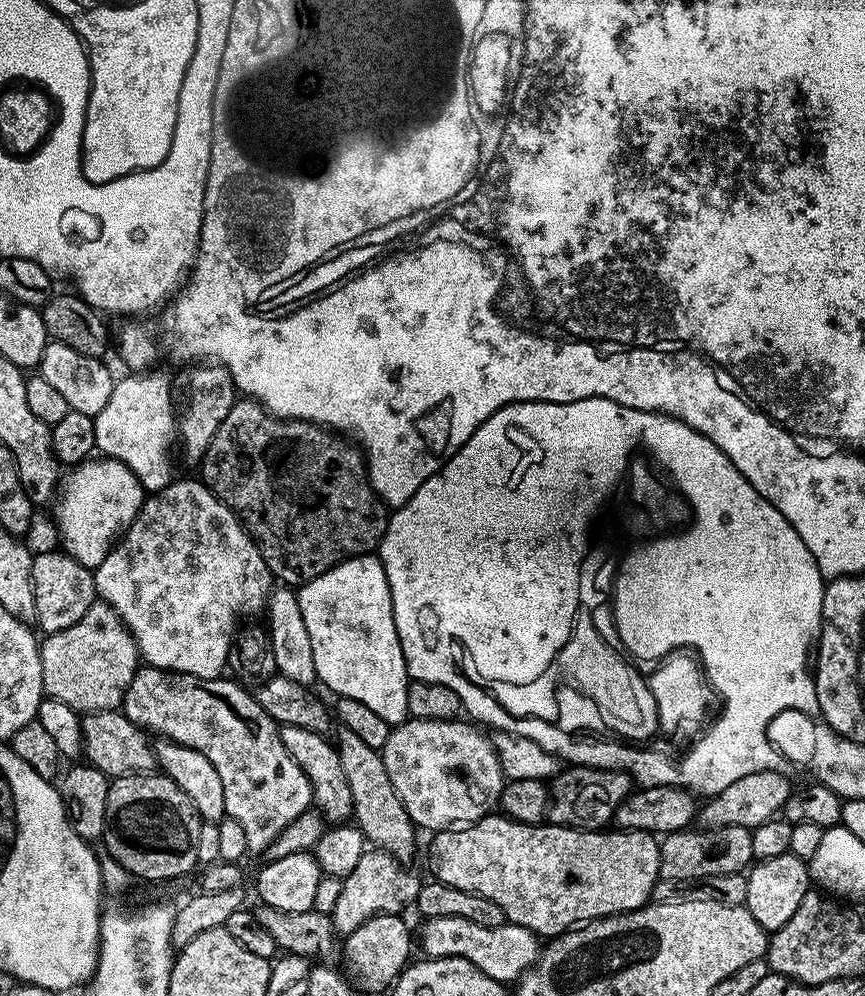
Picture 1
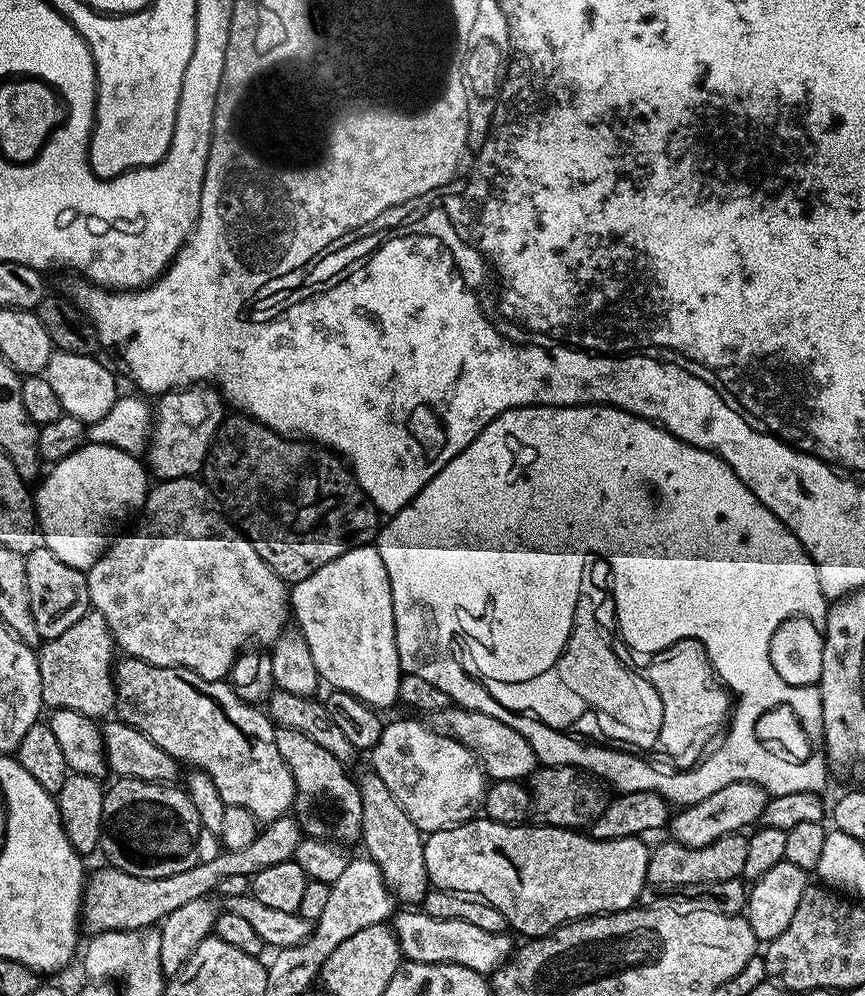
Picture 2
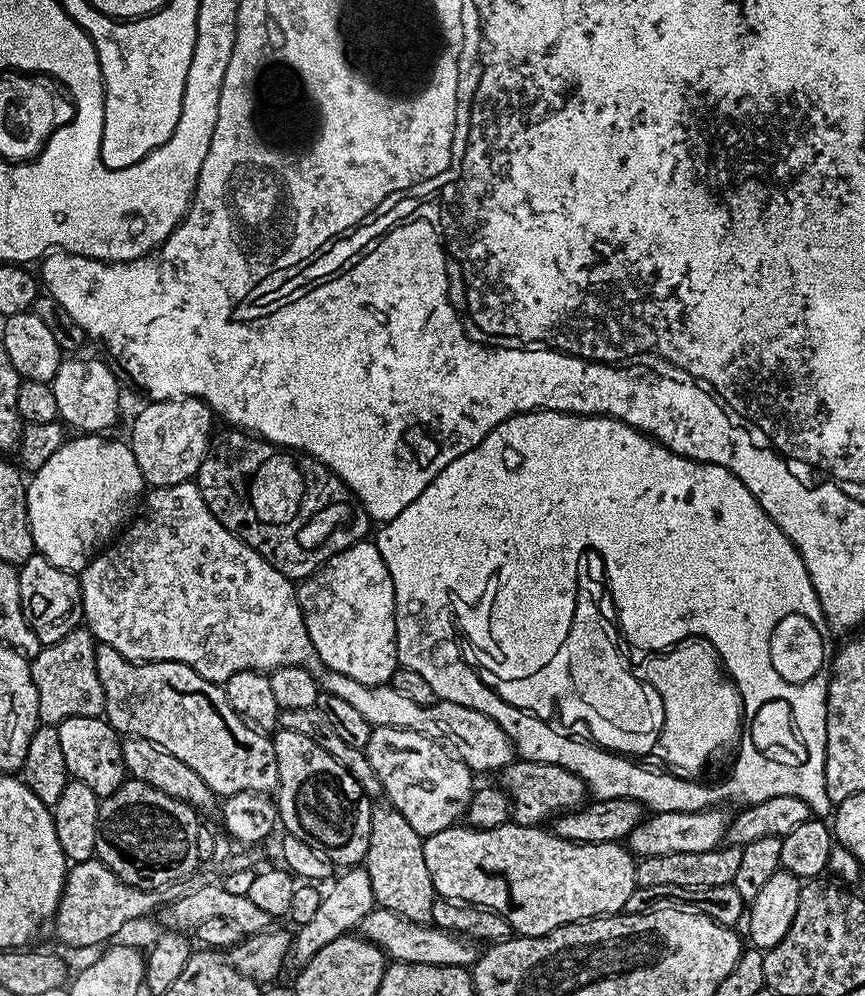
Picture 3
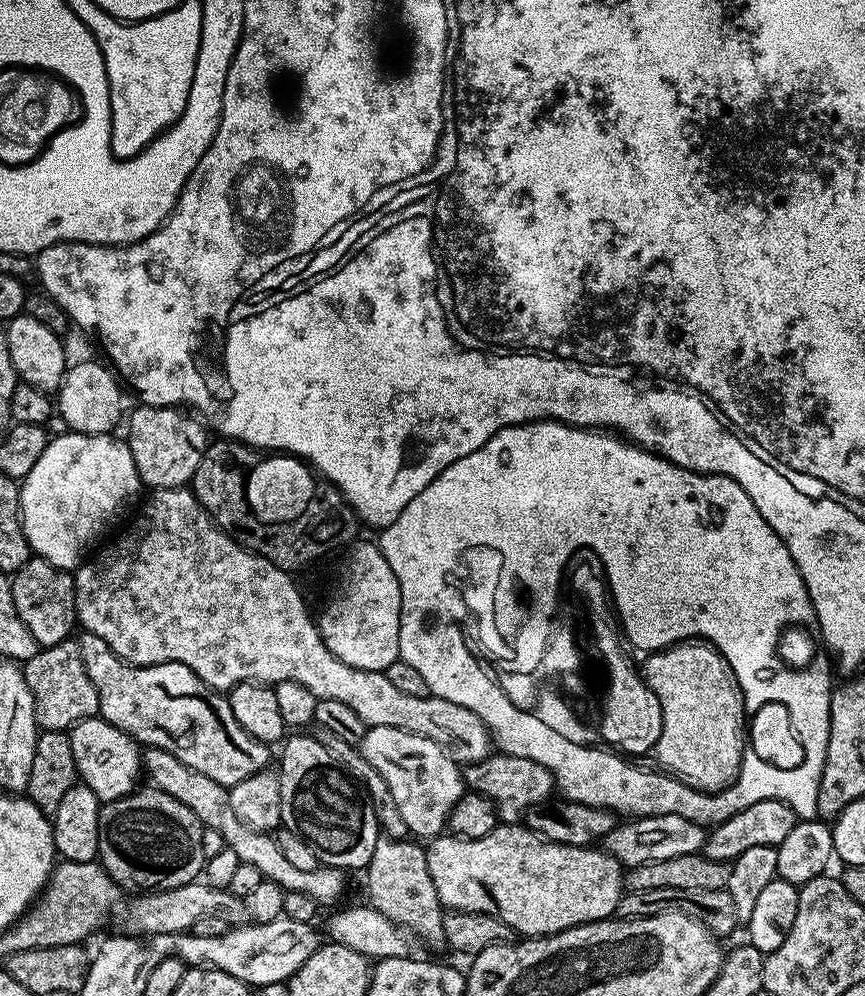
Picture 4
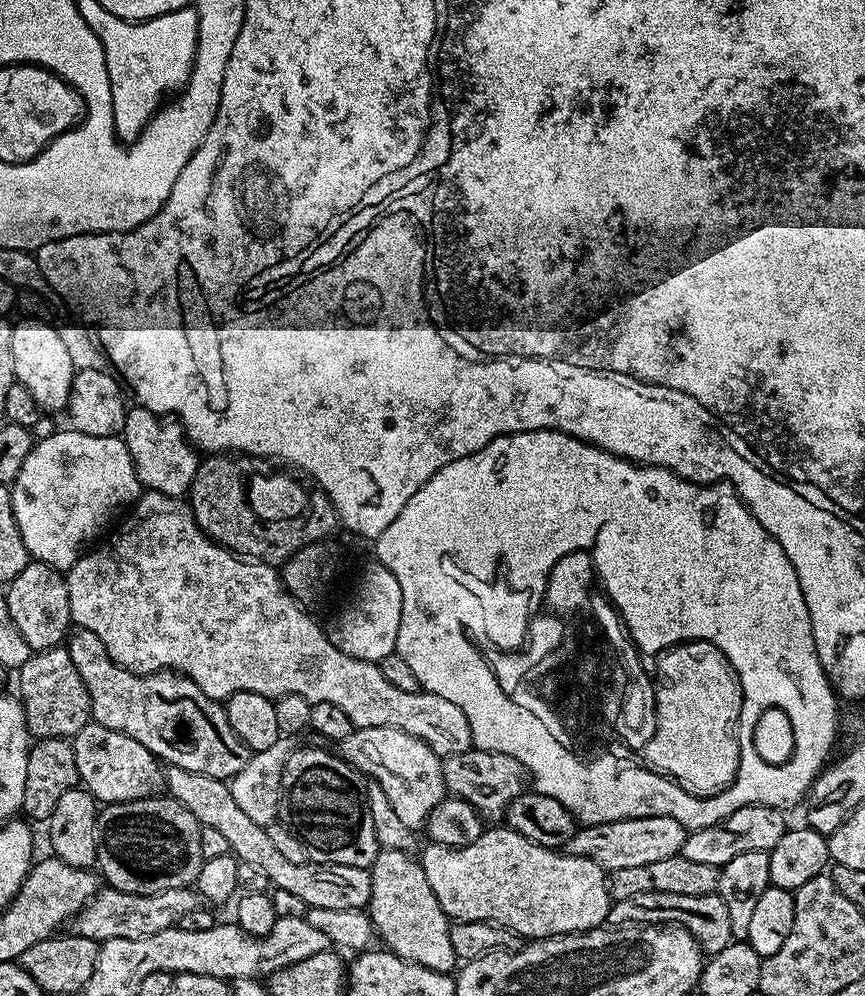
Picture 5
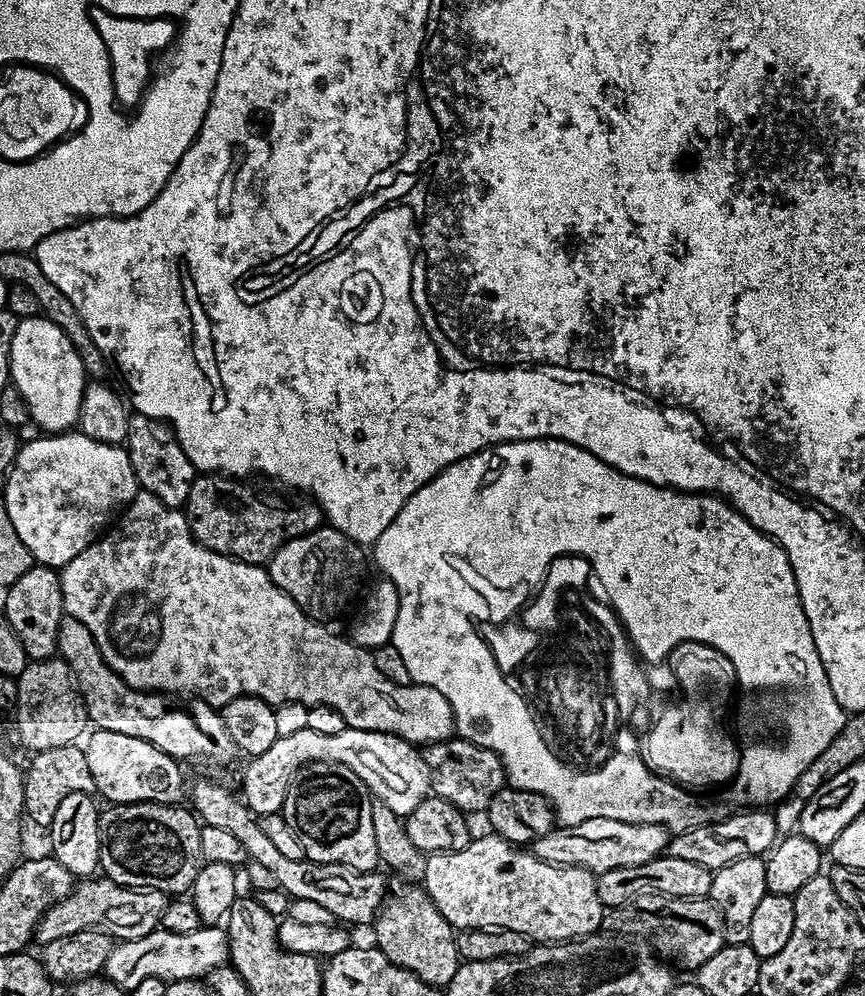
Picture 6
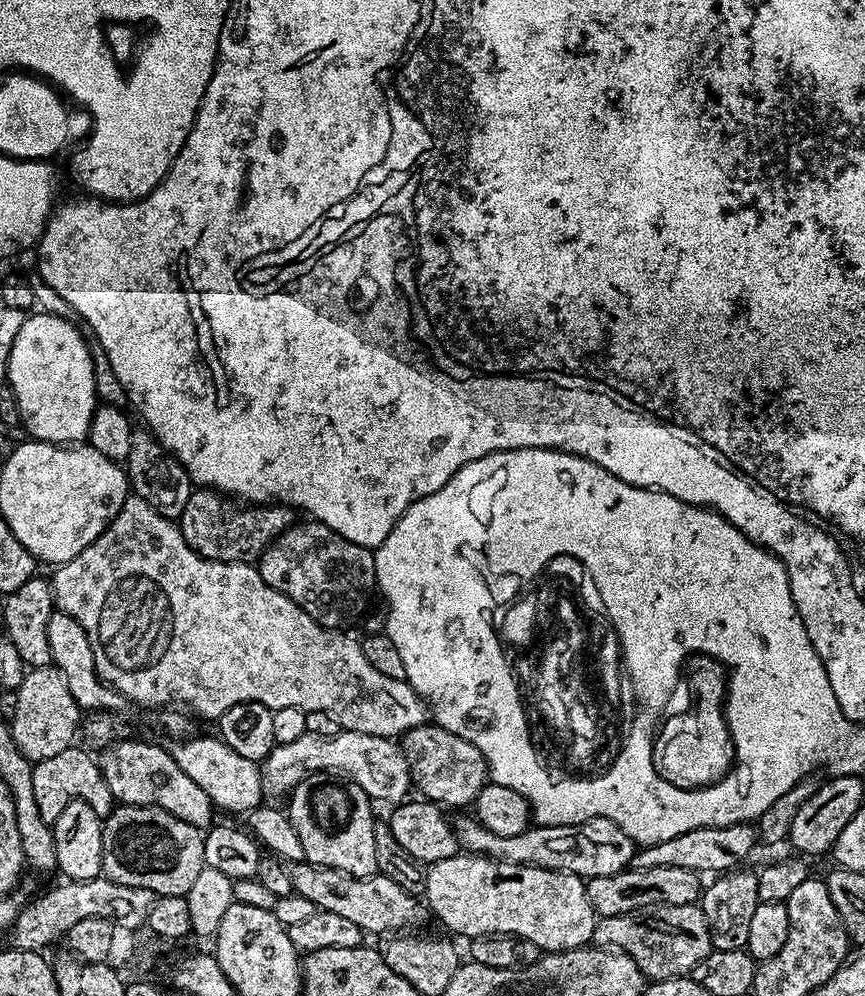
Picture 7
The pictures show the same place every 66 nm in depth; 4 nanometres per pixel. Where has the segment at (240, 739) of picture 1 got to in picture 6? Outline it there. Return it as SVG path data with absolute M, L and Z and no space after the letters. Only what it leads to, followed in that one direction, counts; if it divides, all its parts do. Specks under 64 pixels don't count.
M64 615L58 626L56 650L59 659L72 671L72 679L84 704L88 707L89 721L102 731L116 731L118 734L130 734L130 738L142 738L158 746L167 756L178 762L184 760L209 760L212 764L228 764L238 756L234 738L226 734L224 717L211 704L204 700L185 698L180 694L162 692L143 692L131 688L102 658L94 634L78 622L78 618Z

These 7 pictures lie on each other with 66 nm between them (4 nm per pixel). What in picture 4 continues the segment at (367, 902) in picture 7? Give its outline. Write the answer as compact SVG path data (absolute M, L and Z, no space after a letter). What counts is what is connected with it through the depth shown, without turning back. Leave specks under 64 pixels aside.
M145 747L142 752L142 768L152 781L151 787L165 792L171 798L182 802L191 812L200 819L200 823L210 830L218 830L222 834L225 845L238 854L241 864L255 866L257 870L262 870L266 880L273 880L275 884L284 889L285 892L297 892L298 894L310 894L317 905L332 904L335 900L340 900L344 896L344 891L348 888L348 880L345 869L329 868L327 866L317 866L314 870L297 870L290 861L283 856L282 850L278 846L275 835L266 832L256 832L234 814L234 806L230 806L230 794L214 778L206 778L206 774L198 774L186 762L174 758L161 748Z

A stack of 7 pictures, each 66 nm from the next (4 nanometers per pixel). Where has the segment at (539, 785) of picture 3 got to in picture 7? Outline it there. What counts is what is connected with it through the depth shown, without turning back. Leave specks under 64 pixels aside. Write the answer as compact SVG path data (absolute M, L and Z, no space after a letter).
M425 722L419 724L417 728L411 728L405 732L399 741L400 751L403 752L406 762L408 763L408 773L412 776L412 783L415 791L423 799L430 800L434 804L456 808L452 810L460 810L463 804L471 805L475 801L476 795L484 789L484 785L489 783L488 764L484 760L484 755L470 742L466 742L466 738L462 738L458 734L450 734L450 730L440 727L435 722Z

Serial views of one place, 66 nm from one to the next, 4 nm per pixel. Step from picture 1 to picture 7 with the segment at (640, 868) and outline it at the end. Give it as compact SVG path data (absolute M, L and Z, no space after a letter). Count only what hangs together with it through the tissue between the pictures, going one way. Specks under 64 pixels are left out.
M457 854L454 858L446 858L442 862L431 865L427 869L427 873L426 890L424 891L423 899L426 901L431 915L433 912L450 931L457 932L458 935L464 936L463 938L471 938L473 936L521 936L530 942L534 942L534 946L538 946L541 953L544 954L549 952L569 952L575 948L583 948L592 944L592 935L594 934L594 926L598 917L596 911L592 908L590 898L586 898L586 883L581 877L569 872L555 872L545 868L535 868L529 864L505 864L503 860L493 860L487 856L475 854Z

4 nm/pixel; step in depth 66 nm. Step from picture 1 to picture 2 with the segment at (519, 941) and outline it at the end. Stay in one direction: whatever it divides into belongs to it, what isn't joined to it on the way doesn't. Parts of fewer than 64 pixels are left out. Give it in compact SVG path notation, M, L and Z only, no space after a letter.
M400 910L393 915L390 927L396 934L400 955L405 961L427 964L457 964L475 972L491 974L508 963L514 951L513 937L508 932L490 934L470 922L458 922L452 918L430 918L423 910Z

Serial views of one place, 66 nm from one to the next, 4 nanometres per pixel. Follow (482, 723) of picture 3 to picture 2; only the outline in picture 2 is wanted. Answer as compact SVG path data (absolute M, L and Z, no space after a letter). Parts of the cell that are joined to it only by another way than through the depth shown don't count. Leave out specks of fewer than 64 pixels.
M449 706L440 712L431 713L430 727L435 732L454 738L462 742L462 746L469 748L480 760L480 765L484 767L484 775L489 781L523 781L538 767L534 746L530 746L530 742L526 742L526 738L522 738L522 734L518 734L514 726L506 726L506 722L498 722L498 718L490 718L490 714Z

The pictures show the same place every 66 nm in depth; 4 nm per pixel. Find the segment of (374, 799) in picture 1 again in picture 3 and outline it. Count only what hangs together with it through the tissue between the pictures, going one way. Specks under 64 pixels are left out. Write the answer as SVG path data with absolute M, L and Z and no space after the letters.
M377 803L370 818L370 846L363 858L363 867L368 869L370 886L374 886L377 905L402 918L410 918L419 924L431 921L432 907L437 894L430 882L430 870L426 870L426 854L423 839L410 822L406 822L404 812L391 803Z

